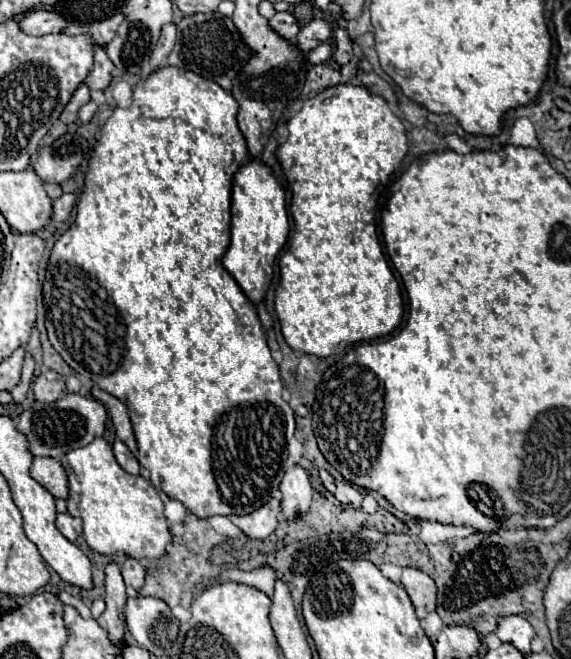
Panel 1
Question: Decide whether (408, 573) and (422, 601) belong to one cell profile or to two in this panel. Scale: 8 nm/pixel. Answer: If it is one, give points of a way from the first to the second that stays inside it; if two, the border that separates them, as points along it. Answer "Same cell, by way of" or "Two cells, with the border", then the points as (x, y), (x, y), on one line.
Same cell, by way of (418, 586)

